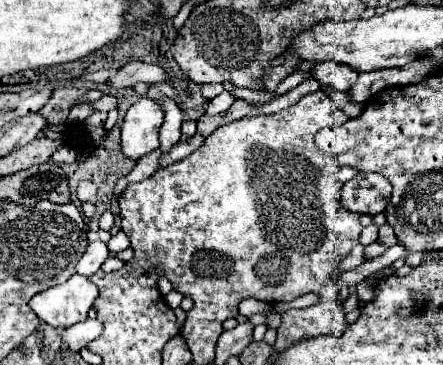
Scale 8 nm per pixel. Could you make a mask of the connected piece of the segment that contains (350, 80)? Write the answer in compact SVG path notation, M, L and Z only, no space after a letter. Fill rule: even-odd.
M322 62L316 64L312 70L312 76L320 84L330 84L340 92L346 92L352 88L352 84L358 80L358 70L346 66L346 64L336 64L336 62Z

